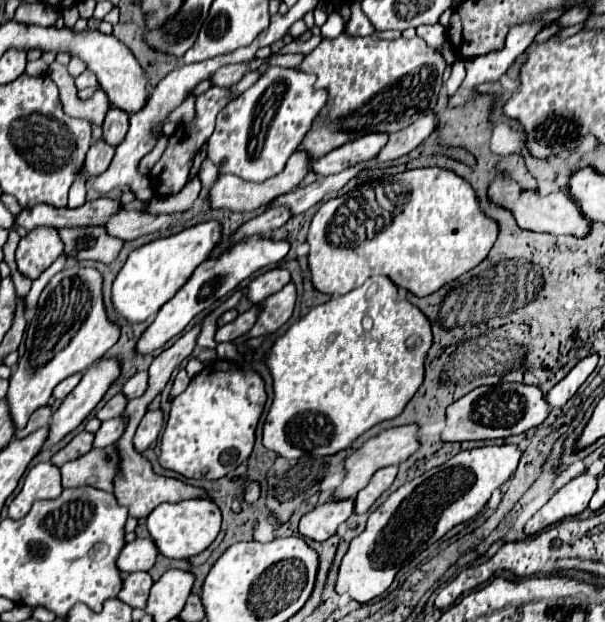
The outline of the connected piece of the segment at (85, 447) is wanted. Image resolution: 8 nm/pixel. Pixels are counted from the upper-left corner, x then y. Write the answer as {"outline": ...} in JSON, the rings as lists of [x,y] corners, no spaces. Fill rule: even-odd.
{"outline":[[[79,432],[65,448],[61,448],[53,458],[51,458],[51,462],[55,464],[55,466],[63,466],[65,462],[71,462],[71,460],[77,460],[79,456],[83,456],[83,454],[87,454],[89,450],[91,450],[91,444],[93,444],[93,434],[91,432]]]}

